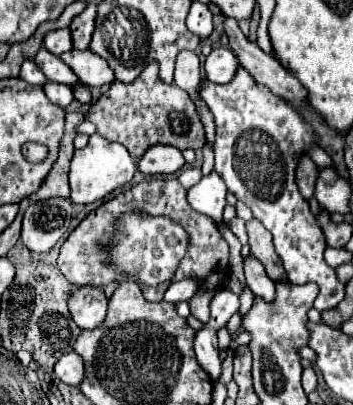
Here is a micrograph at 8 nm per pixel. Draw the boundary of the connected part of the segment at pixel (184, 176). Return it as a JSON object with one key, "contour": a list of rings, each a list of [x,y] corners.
{"contour":[[[196,167],[184,169],[184,171],[180,173],[180,177],[178,177],[178,181],[182,183],[184,189],[190,189],[190,187],[196,185],[200,179],[202,179],[202,173],[200,173],[200,169],[196,169]]]}

